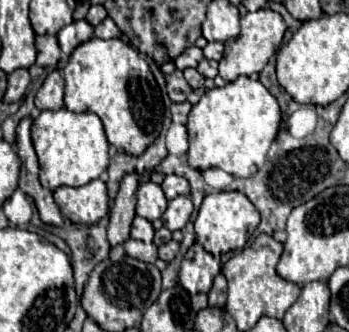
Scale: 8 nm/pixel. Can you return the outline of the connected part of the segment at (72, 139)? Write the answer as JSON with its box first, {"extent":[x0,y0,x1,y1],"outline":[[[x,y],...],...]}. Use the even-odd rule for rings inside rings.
{"extent":[31,110,109,190],"outline":[[[45,110],[41,112],[31,126],[31,138],[35,152],[39,156],[39,180],[45,188],[55,190],[59,186],[83,186],[91,180],[99,178],[109,164],[109,144],[105,138],[103,124],[93,112],[69,112],[61,110]]]}

